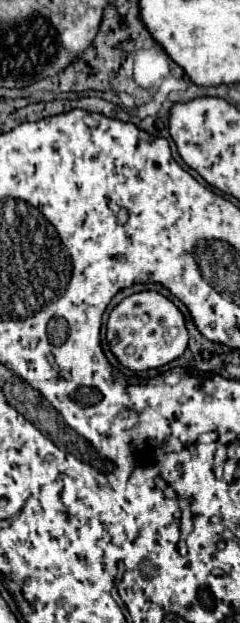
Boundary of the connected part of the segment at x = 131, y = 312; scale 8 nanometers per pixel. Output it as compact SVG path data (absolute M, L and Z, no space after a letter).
M141 291L125 297L109 315L107 321L107 341L113 355L133 371L145 371L161 367L187 349L189 333L185 327L183 313L173 301L157 291Z

